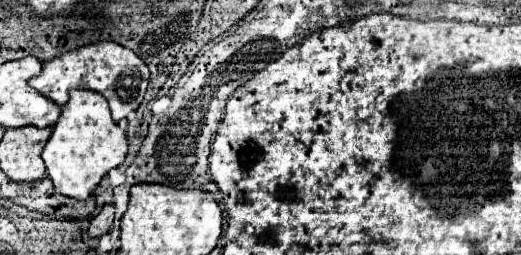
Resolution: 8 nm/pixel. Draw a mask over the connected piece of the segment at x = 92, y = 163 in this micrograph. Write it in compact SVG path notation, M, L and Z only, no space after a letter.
M71 90L69 102L61 106L61 116L51 132L49 142L45 144L41 152L41 158L47 166L47 178L53 182L55 190L73 200L87 200L97 188L97 184L101 182L101 178L111 168L121 166L125 156L127 156L127 138L125 138L125 132L111 120L111 110L109 110L107 100L101 94L91 92L91 90Z

